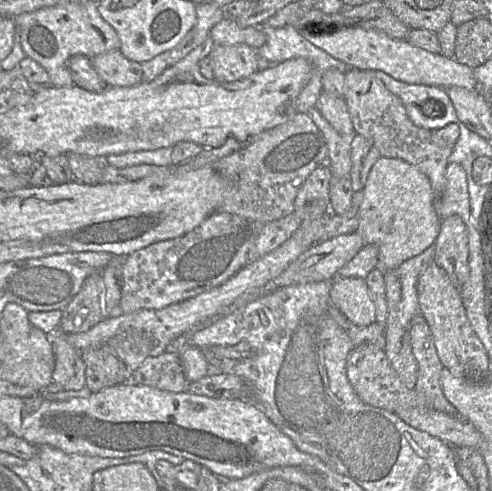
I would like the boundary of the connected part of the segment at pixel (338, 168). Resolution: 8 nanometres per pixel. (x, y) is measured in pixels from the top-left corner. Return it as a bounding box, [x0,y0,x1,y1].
[307,108,353,177]

